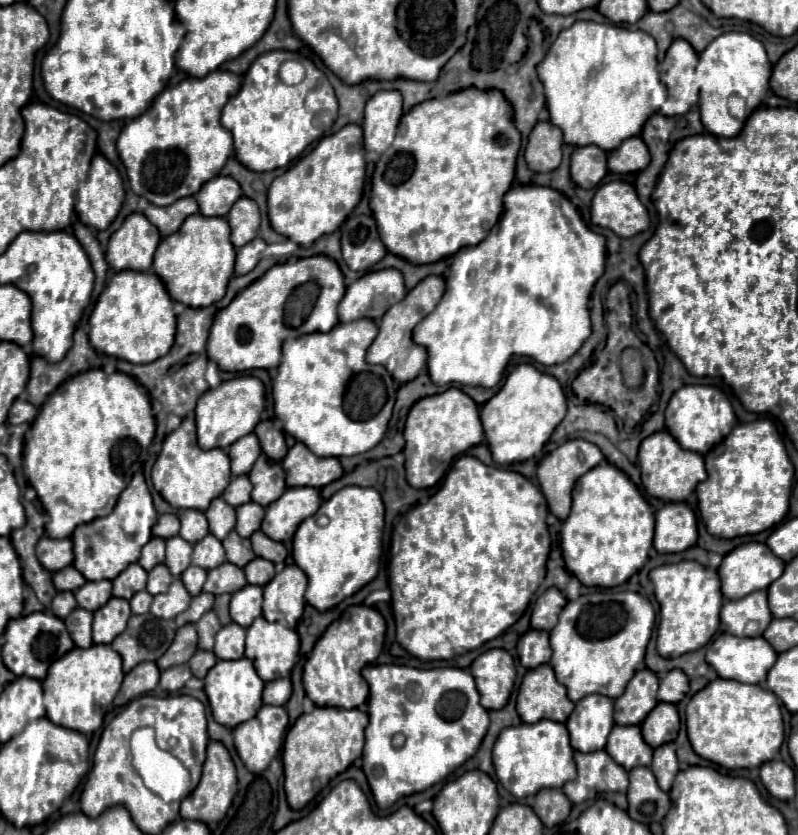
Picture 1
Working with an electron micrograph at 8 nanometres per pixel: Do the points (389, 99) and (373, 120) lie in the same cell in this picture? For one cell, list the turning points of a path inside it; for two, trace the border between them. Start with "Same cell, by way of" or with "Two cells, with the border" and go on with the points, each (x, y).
Same cell, by way of (380, 116)

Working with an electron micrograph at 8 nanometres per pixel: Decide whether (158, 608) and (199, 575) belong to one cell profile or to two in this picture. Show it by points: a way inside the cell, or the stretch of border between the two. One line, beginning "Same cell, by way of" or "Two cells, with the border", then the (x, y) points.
Two cells, with the border (180, 577), (180, 580), (182, 580), (182, 582), (184, 583), (185, 589), (188, 590), (188, 592), (193, 597)

